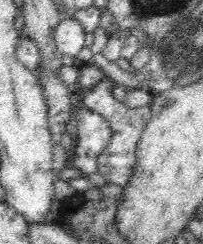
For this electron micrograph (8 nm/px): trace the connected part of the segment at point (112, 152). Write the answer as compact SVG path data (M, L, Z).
M110 79L100 81L94 87L78 93L77 103L82 103L88 109L97 111L108 123L112 130L112 139L110 139L108 147L98 156L98 169L107 183L114 185L126 186L136 165L136 148L140 141L144 125L150 119L150 106L148 103L143 103L142 106L132 108L126 106L124 101L118 101L112 96L112 88L115 84Z

